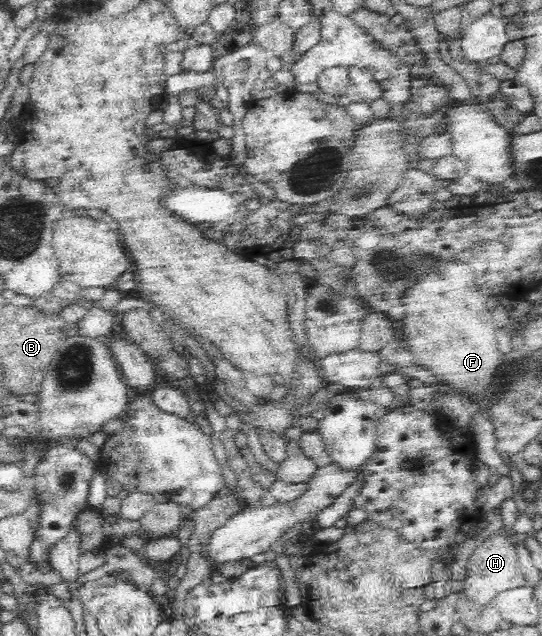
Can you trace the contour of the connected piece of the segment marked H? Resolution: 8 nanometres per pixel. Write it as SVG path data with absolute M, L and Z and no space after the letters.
M494 533L477 545L467 560L469 572L463 580L463 590L460 594L467 599L486 606L491 605L494 598L502 592L526 586L526 576L520 570L520 562L518 561L520 556L516 552L517 544L515 543L508 536Z

